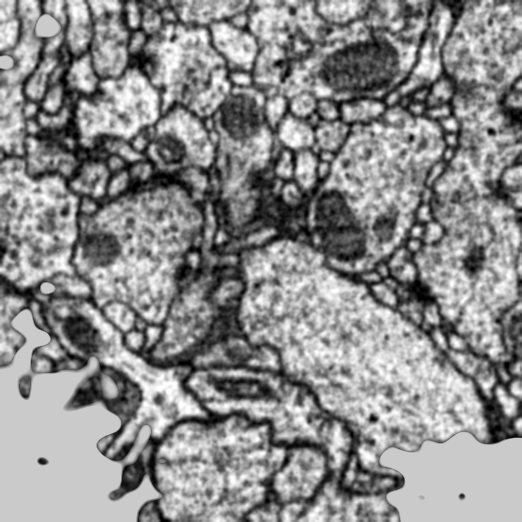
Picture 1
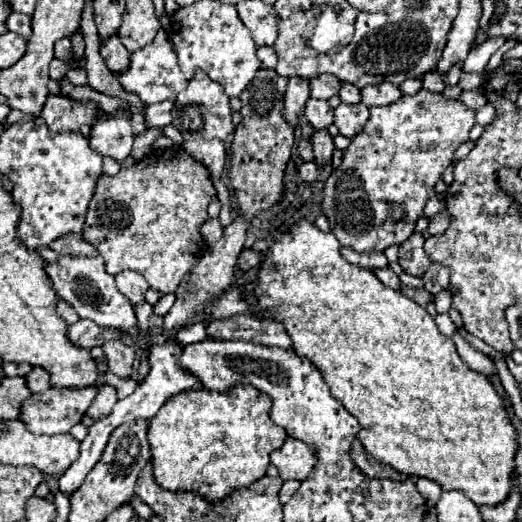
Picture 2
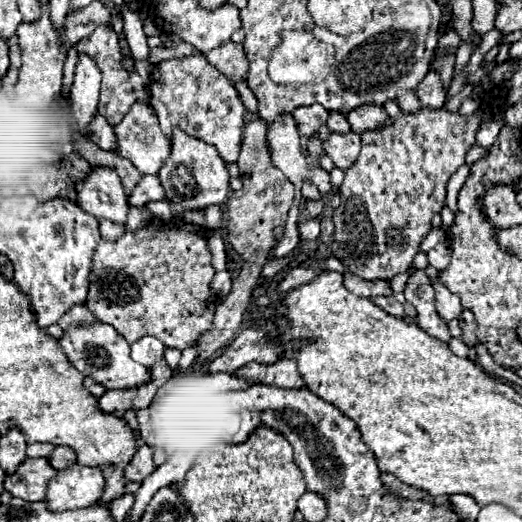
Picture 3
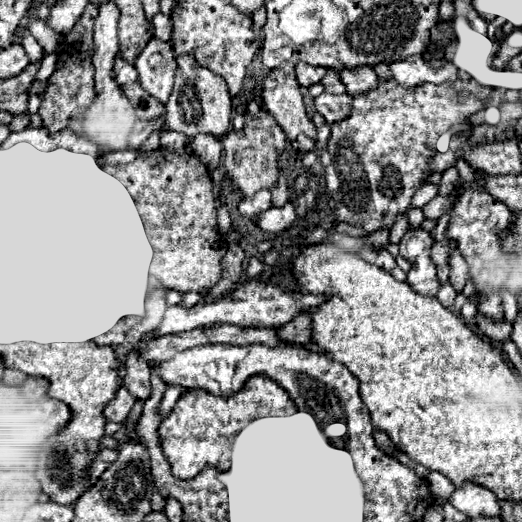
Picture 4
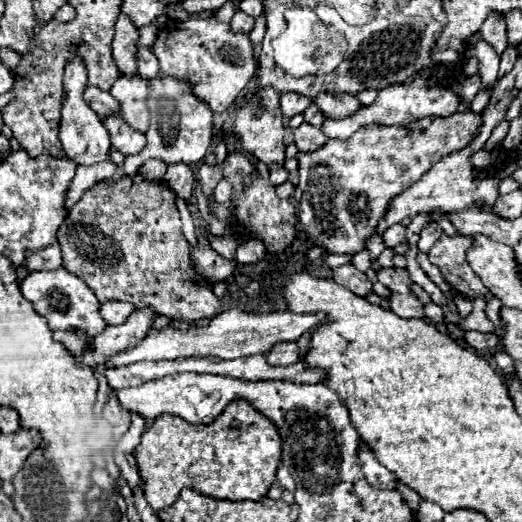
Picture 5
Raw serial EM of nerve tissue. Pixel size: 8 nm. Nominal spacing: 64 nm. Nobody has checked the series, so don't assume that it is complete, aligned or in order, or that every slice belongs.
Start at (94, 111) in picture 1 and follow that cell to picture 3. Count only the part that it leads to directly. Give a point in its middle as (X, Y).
(141, 143)

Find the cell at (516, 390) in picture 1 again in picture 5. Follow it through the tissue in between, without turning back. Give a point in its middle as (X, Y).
(487, 343)

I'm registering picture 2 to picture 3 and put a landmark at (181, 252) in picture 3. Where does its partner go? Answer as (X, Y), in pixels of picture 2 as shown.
(179, 184)

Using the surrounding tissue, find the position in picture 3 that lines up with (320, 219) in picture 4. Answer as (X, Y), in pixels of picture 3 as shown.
(326, 261)

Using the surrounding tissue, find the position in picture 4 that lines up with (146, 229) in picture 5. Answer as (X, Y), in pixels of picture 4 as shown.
(174, 202)

